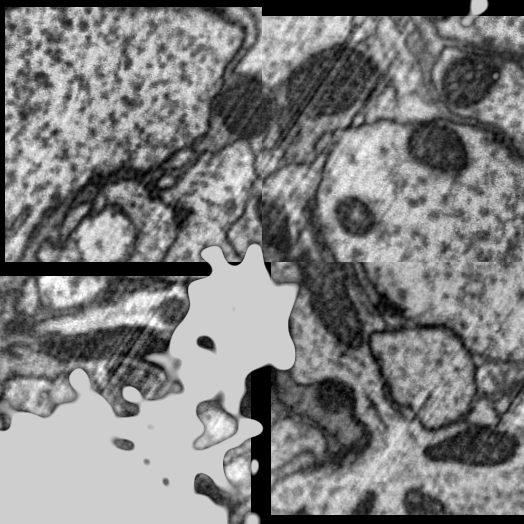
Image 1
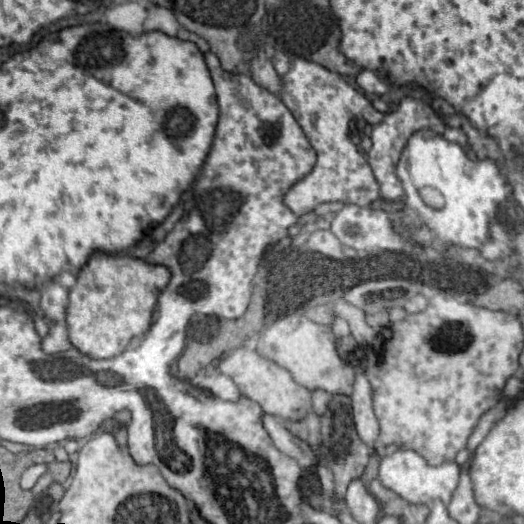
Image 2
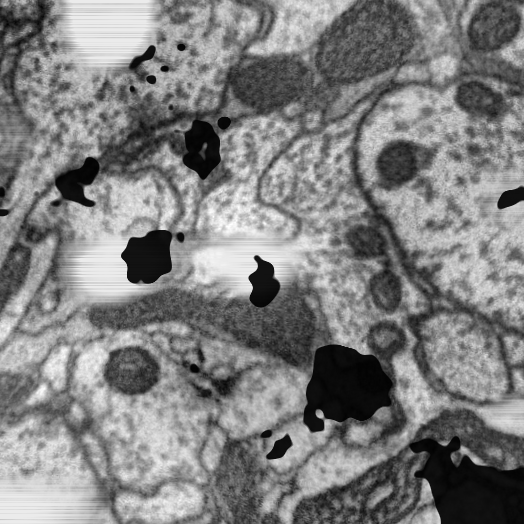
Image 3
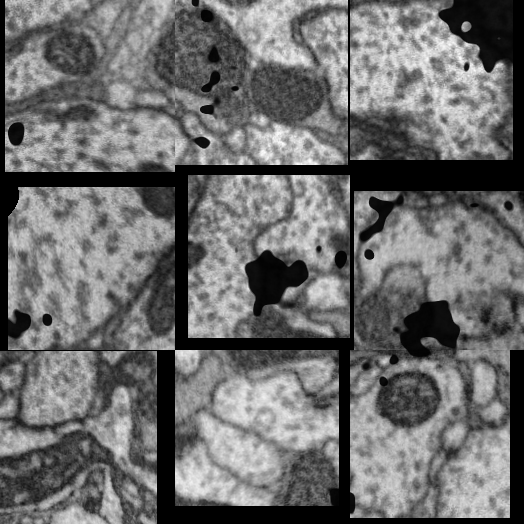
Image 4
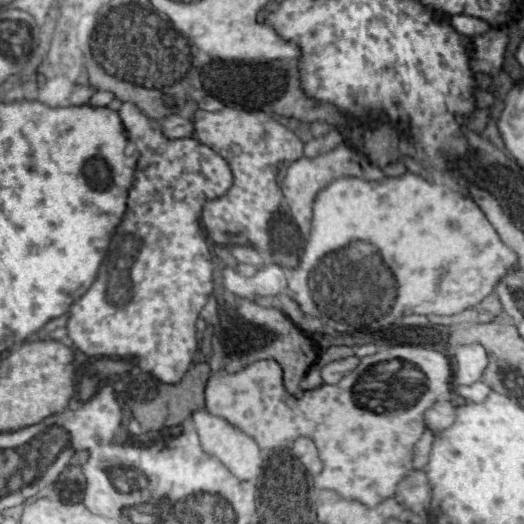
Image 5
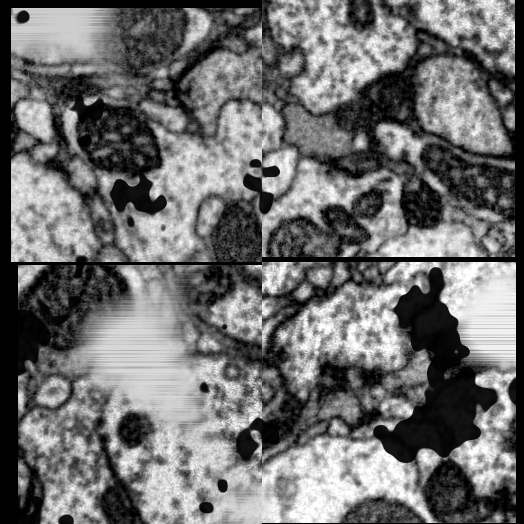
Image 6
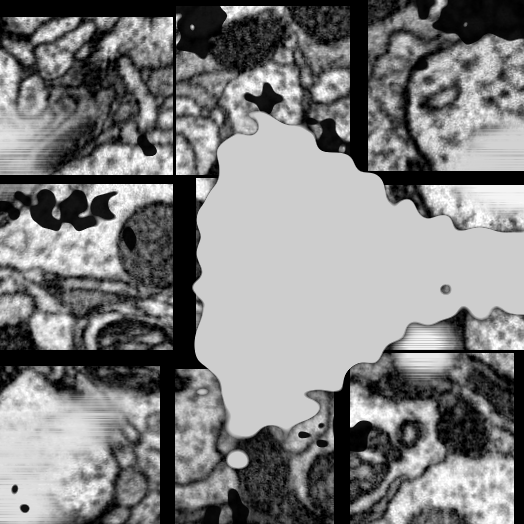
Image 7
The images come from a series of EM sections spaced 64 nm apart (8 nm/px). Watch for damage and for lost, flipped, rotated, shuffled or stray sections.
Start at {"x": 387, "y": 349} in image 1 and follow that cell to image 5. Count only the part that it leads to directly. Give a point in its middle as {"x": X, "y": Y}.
{"x": 35, "y": 381}

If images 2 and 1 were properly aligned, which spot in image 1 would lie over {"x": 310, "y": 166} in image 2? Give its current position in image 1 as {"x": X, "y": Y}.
{"x": 236, "y": 241}

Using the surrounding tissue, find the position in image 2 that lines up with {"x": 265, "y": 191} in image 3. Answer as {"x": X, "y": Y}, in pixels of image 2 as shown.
{"x": 305, "y": 152}

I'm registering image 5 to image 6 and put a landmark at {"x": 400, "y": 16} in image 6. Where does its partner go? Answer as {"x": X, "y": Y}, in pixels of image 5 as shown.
{"x": 76, "y": 300}

